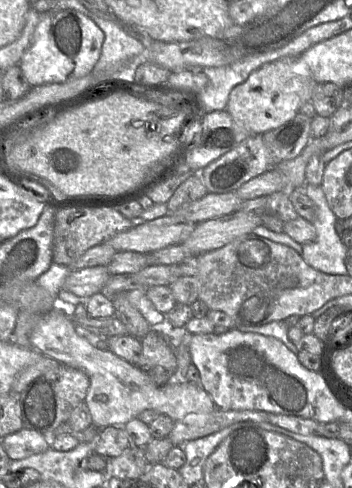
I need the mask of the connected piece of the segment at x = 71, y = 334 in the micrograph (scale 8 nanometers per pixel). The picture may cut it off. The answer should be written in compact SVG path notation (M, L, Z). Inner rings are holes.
M56 307L37 319L29 342L43 356L81 370L88 376L90 385L84 403L90 411L92 424L98 428L124 426L145 410L154 410L175 422L189 414L209 414L216 409L212 398L201 385L174 380L164 386L157 386L136 365L128 363L109 349L93 346L77 333L73 320L61 307Z

